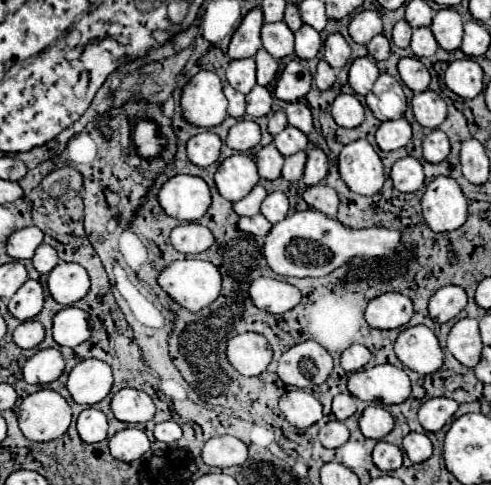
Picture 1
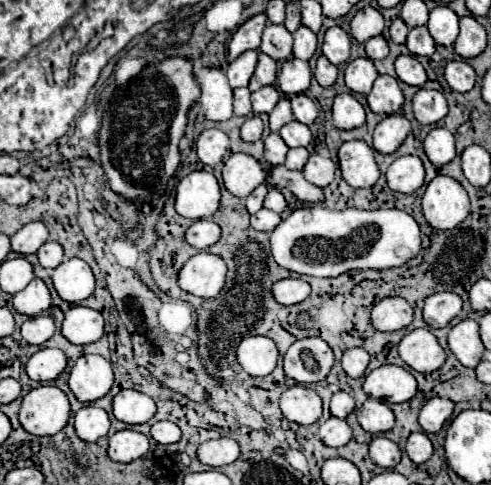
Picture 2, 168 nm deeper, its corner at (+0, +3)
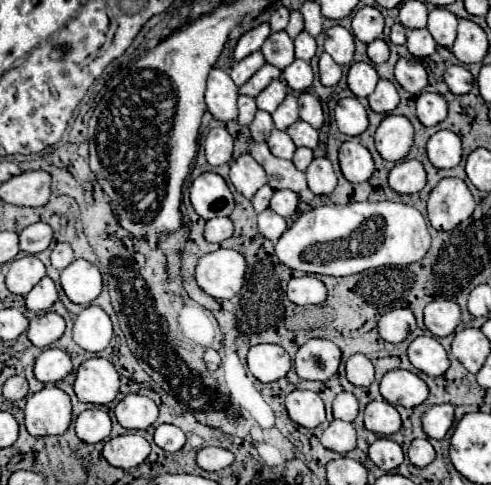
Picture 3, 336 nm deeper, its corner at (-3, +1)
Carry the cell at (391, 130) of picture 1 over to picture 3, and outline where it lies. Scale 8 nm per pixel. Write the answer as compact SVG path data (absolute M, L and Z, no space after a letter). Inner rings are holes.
M387 115L375 131L375 149L385 161L401 161L413 145L413 125L403 115Z

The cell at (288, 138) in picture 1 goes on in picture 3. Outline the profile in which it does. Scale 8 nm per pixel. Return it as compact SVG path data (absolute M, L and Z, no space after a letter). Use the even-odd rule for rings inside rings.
M297 121L293 123L289 129L287 129L289 137L293 139L293 143L297 147L309 147L309 149L315 149L317 143L319 143L319 131L313 129L309 123L305 121Z

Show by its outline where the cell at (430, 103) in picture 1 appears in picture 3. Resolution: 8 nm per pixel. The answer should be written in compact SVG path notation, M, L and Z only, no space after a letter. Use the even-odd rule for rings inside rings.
M421 93L417 97L417 117L423 125L437 125L447 117L447 101L439 93Z

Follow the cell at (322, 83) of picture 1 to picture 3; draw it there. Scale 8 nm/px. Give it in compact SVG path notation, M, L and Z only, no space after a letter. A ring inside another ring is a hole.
M321 53L321 59L319 59L319 79L325 87L333 87L339 83L341 79L341 67L331 59L329 53Z

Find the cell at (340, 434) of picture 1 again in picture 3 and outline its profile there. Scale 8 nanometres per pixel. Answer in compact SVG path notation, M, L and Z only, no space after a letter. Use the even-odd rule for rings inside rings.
M339 419L329 423L329 427L323 431L323 437L321 437L323 447L327 447L335 453L341 453L341 455L353 451L355 441L357 441L355 427L347 421L339 421Z

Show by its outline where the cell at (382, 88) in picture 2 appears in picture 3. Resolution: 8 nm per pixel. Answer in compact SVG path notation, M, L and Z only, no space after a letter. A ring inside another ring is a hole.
M379 79L375 91L369 95L369 107L375 113L391 113L399 103L399 95L397 89L391 81L387 79Z

